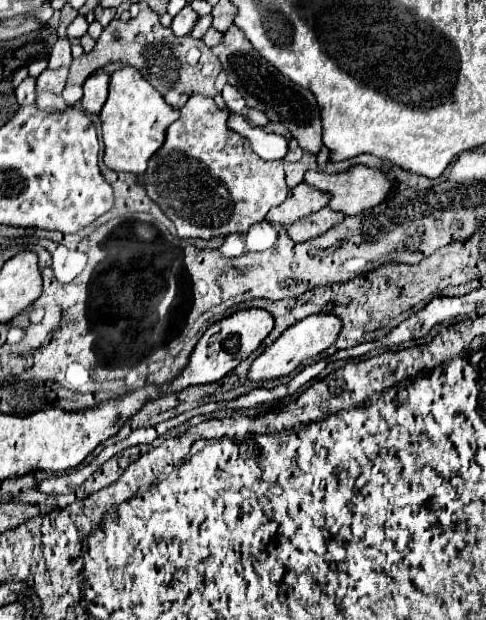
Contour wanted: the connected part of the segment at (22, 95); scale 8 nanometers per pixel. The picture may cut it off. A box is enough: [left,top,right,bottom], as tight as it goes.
[16,77,36,107]

